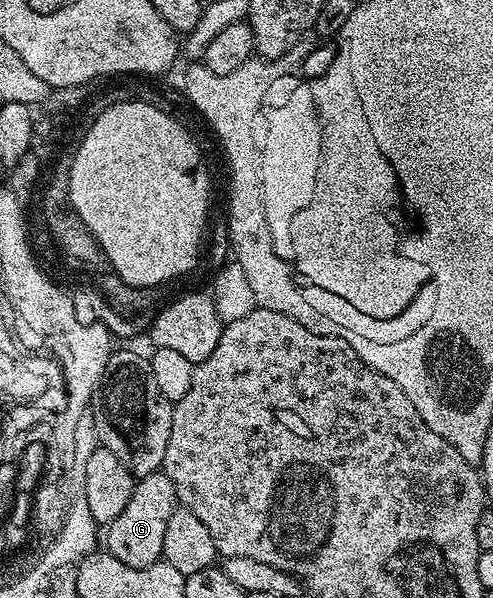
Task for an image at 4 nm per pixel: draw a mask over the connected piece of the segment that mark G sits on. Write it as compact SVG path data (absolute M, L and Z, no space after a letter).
M162 471L139 478L133 484L130 503L122 510L122 515L106 526L108 545L106 552L126 563L126 567L150 567L161 560L166 543L166 526L170 524L170 515L178 508L174 483Z

